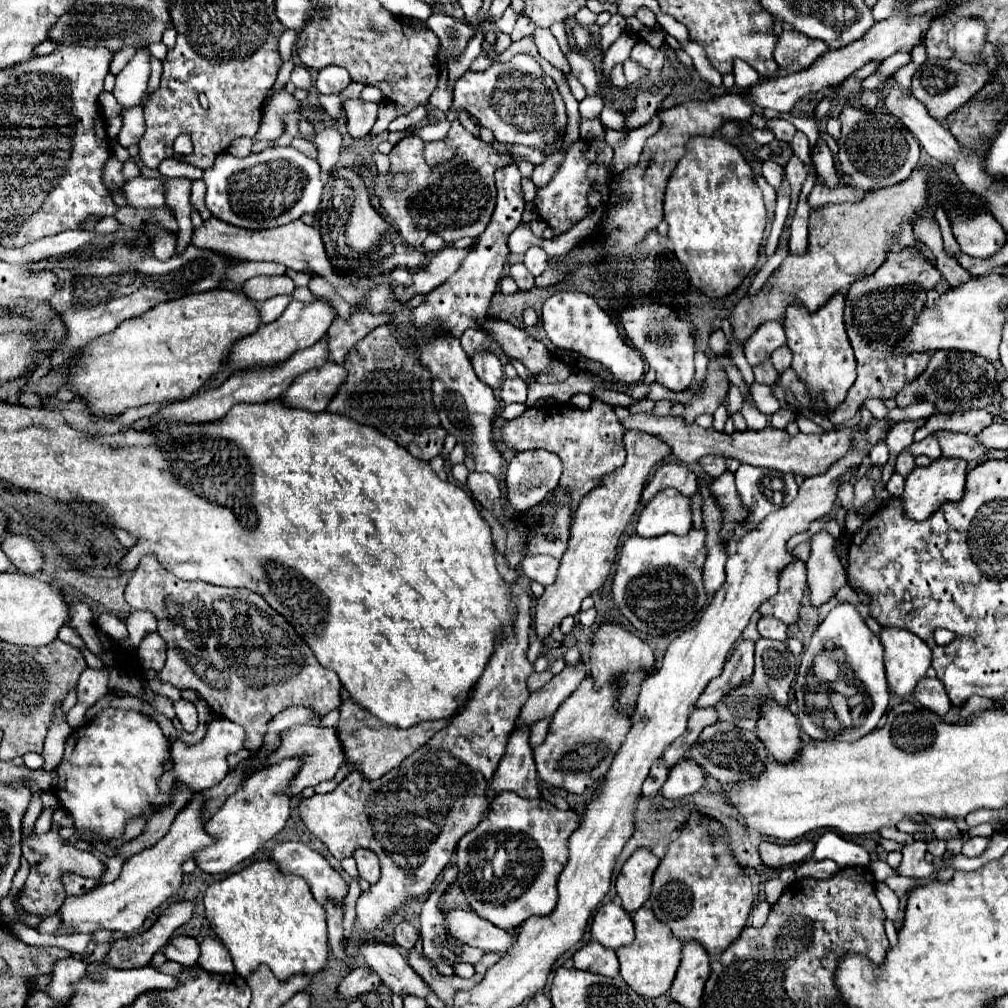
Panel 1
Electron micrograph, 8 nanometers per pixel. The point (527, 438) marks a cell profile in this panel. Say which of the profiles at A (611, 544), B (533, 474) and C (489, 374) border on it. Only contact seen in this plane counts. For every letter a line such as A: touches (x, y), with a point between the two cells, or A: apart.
A: touches (606, 474)
B: touches (554, 454)
C: apart

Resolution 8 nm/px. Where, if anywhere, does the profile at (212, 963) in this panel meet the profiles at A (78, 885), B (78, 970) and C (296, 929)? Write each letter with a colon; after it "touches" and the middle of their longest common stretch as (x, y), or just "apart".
A: apart
B: apart
C: touches (227, 951)

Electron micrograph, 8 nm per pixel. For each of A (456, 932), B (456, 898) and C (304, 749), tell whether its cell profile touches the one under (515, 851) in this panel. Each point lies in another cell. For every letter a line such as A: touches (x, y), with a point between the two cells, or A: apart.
A: touches (490, 921)
B: touches (463, 894)
C: apart

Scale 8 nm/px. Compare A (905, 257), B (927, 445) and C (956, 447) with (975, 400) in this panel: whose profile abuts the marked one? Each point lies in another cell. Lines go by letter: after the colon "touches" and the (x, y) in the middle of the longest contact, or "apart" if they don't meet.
A: touches (915, 378)
B: apart
C: apart

